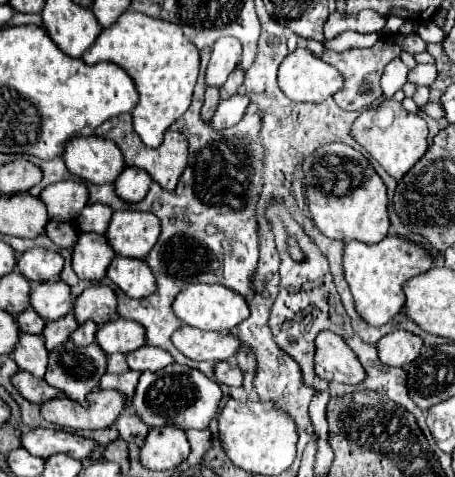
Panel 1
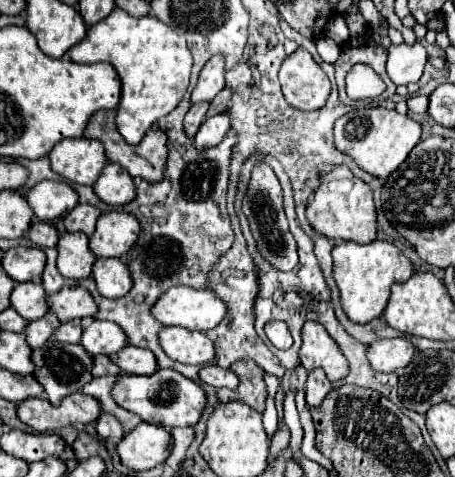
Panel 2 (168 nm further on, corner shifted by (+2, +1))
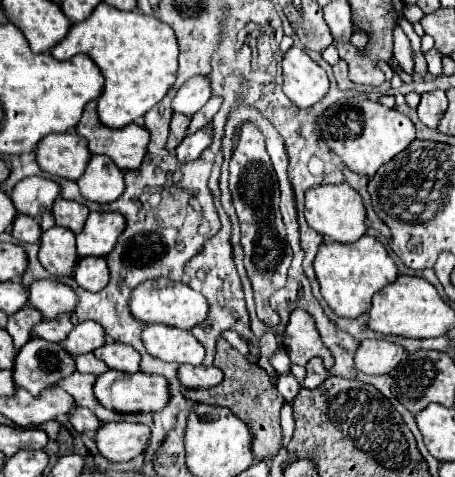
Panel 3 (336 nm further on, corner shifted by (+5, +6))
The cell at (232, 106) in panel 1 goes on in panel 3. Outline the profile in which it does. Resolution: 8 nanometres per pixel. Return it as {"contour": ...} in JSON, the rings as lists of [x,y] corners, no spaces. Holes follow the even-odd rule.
{"contour":[[[201,128],[197,130],[195,134],[189,134],[183,138],[183,142],[177,146],[175,154],[177,154],[177,160],[181,160],[183,164],[185,162],[193,162],[199,158],[199,154],[211,144],[211,130],[209,128]]]}

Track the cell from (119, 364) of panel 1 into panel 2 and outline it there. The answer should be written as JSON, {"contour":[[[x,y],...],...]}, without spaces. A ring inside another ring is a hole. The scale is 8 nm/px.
{"contour":[[[96,355],[96,357],[94,357],[92,375],[94,375],[94,377],[102,377],[102,375],[120,375],[120,367],[118,367],[116,363],[112,363],[108,355]]]}

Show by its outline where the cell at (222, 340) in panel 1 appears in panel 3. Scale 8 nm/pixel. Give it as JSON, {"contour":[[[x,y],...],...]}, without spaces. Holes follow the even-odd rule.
{"contour":[[[145,324],[141,340],[153,358],[165,362],[199,366],[205,356],[205,348],[191,332],[177,330],[165,324]]]}

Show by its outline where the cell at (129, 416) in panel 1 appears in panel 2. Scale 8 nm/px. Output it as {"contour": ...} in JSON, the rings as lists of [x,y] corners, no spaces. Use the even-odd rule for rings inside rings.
{"contour":[[[102,413],[100,419],[98,419],[96,431],[98,431],[98,435],[102,435],[104,439],[112,439],[114,443],[118,443],[118,441],[122,441],[126,429],[124,429],[124,425],[122,425],[114,415]]]}

